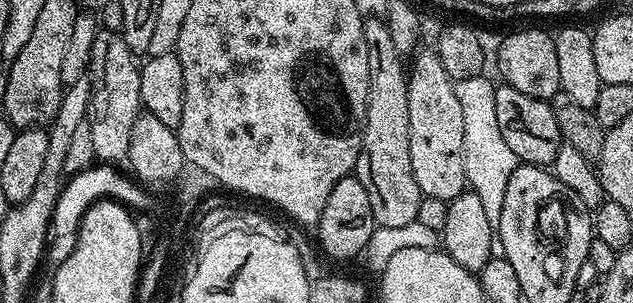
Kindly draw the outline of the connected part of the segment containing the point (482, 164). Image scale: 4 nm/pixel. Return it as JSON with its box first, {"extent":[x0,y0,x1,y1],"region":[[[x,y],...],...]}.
{"extent":[455,75,517,229],"region":[[[486,75],[474,76],[456,83],[455,93],[465,114],[465,170],[470,191],[481,198],[489,226],[498,229],[501,222],[501,206],[505,202],[505,186],[517,167],[513,150],[505,146],[501,138],[501,126],[497,126],[497,106],[495,105],[496,85],[487,81]]]}

